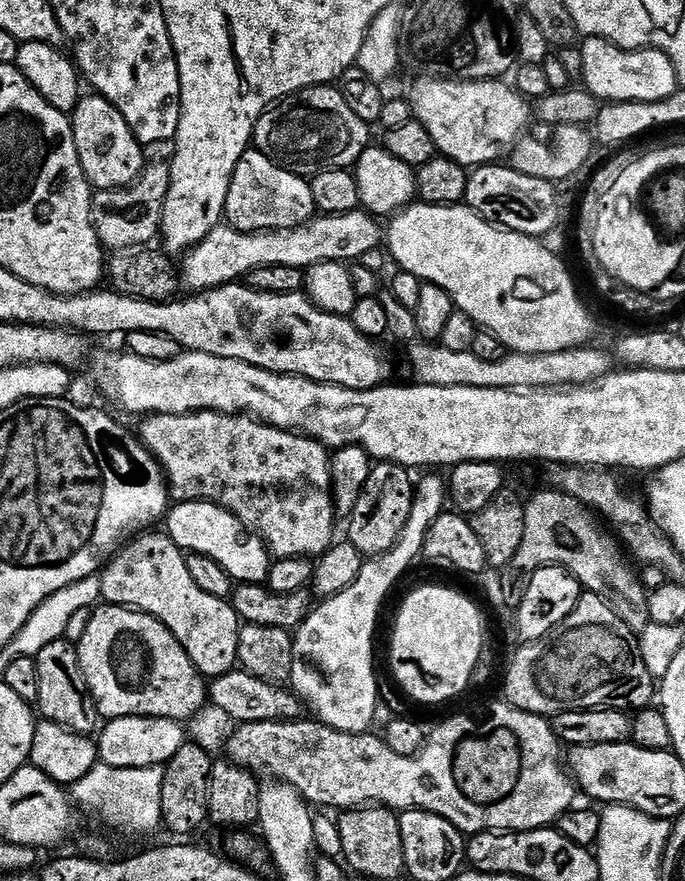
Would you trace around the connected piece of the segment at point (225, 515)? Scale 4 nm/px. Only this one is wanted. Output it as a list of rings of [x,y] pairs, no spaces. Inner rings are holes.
[[[205,500],[185,501],[179,507],[180,516],[175,510],[167,513],[166,535],[178,541],[181,552],[193,552],[198,558],[212,559],[232,582],[263,585],[269,579],[269,549],[259,535],[253,534],[248,525],[243,524],[233,512],[227,512],[225,508],[219,508],[217,504],[210,504]]]

